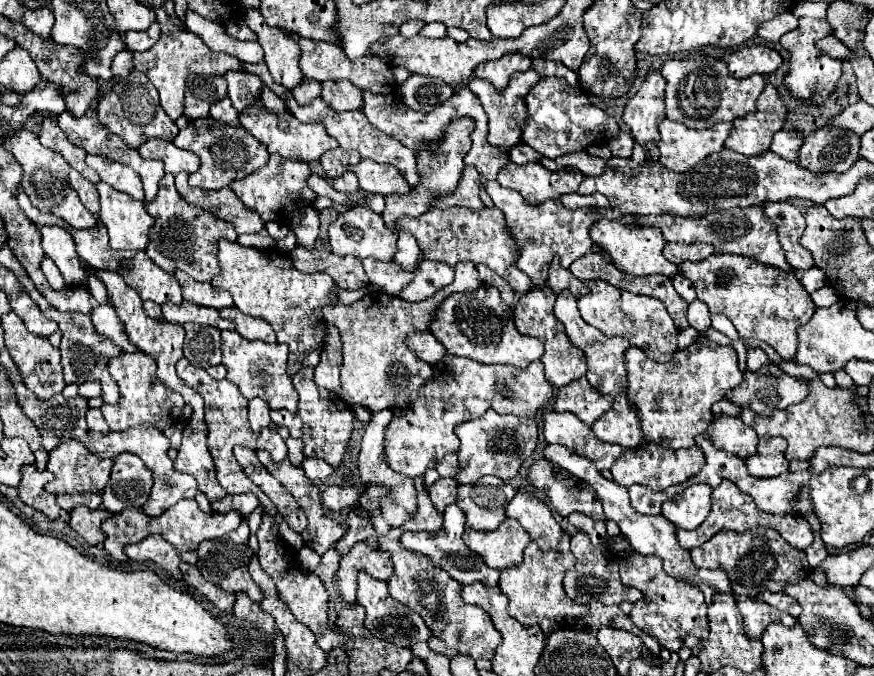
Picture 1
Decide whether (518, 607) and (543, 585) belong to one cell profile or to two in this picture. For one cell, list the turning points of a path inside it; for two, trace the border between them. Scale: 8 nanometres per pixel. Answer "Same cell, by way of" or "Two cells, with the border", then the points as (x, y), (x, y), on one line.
Same cell, by way of (532, 594)

